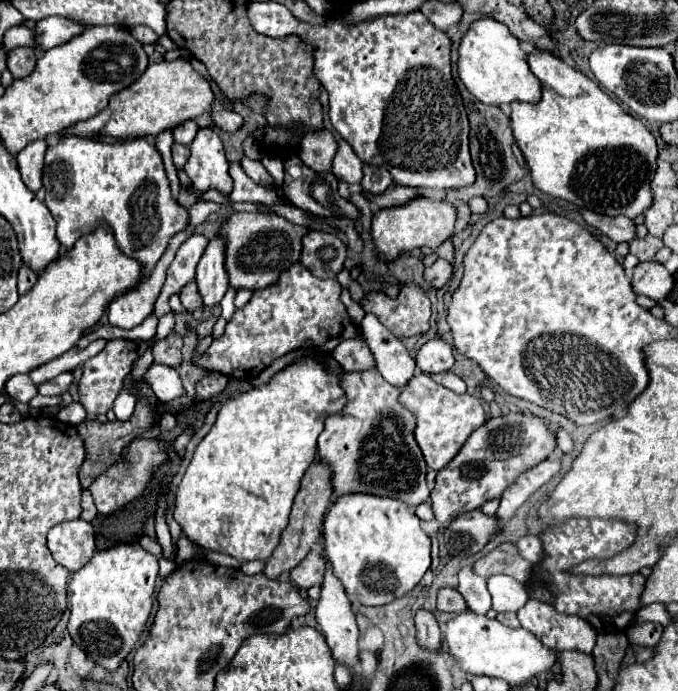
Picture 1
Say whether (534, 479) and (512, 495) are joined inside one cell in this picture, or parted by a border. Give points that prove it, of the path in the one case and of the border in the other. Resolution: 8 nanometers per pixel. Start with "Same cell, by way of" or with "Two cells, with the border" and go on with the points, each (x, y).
Same cell, by way of (534, 482)

